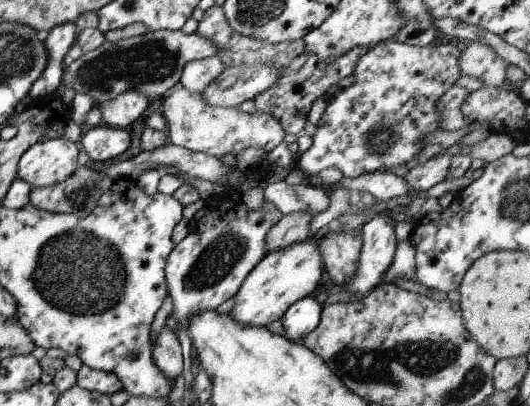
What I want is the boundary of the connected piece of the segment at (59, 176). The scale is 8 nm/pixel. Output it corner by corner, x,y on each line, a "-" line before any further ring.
64,137
33,144
19,158
16,177
31,188
62,182
75,171
77,152
75,142

